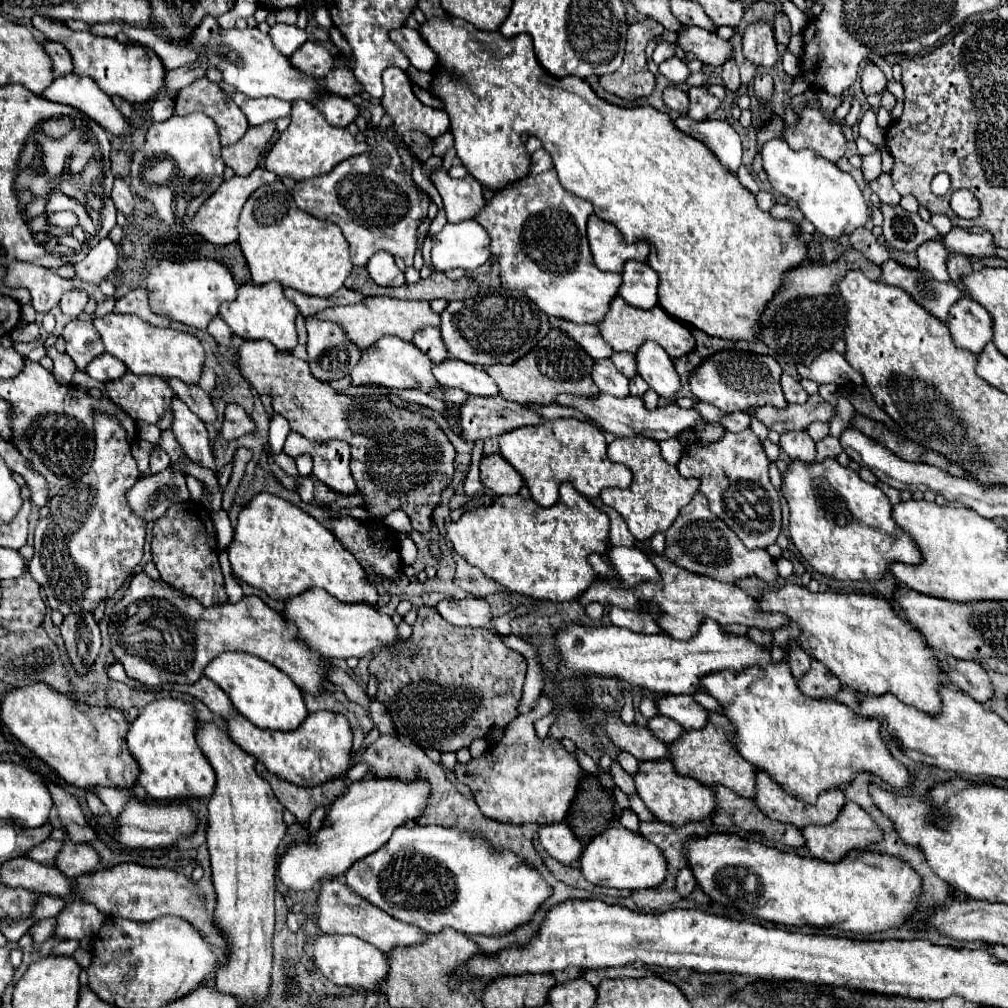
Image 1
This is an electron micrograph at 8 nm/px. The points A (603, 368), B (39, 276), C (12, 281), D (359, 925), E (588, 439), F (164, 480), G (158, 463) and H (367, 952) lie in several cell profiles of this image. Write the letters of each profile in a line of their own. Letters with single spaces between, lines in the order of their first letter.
A
B C
D
E
F
G
H

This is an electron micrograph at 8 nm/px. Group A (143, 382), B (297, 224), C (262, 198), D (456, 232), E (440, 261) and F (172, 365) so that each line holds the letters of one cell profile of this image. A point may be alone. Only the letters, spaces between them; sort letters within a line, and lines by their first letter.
A
B C
D E
F

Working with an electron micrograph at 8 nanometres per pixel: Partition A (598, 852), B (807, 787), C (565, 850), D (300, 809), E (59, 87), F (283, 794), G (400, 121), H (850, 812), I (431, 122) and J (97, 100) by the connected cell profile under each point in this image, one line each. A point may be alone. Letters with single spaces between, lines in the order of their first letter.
A
B
C
D F
E J
G I
H

